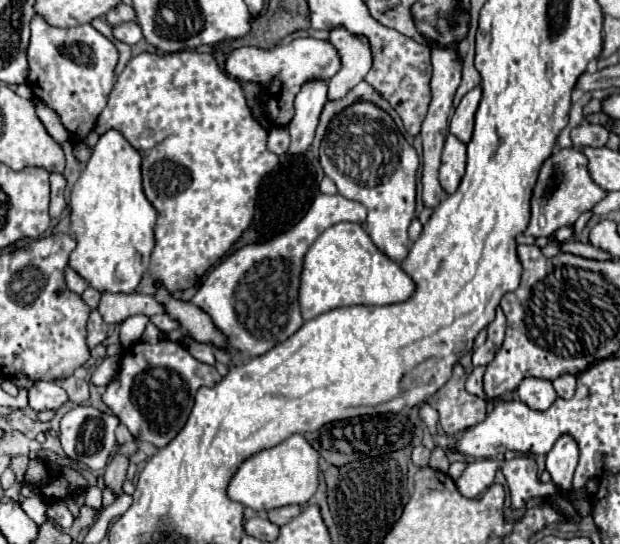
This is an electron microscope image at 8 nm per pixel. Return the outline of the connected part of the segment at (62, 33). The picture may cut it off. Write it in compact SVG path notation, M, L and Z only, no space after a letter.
M34 16L32 20L32 38L28 46L28 64L30 74L28 82L36 98L48 104L58 112L62 126L76 140L72 142L74 158L80 164L90 160L92 148L82 142L94 128L100 112L108 102L108 94L114 86L114 68L118 62L116 46L104 38L90 24L74 26L74 28L56 28L46 24L42 16Z

